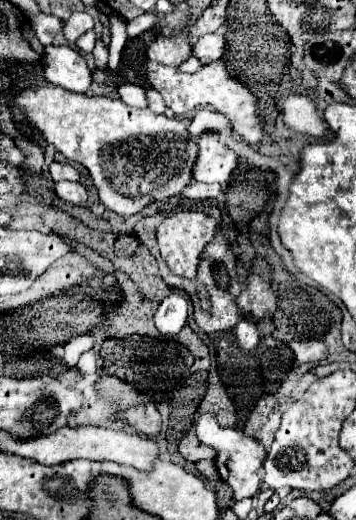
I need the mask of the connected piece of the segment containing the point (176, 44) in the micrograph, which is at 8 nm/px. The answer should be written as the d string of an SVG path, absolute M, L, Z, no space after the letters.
M156 37L146 51L148 59L156 59L162 65L178 65L190 57L190 43L186 37Z

